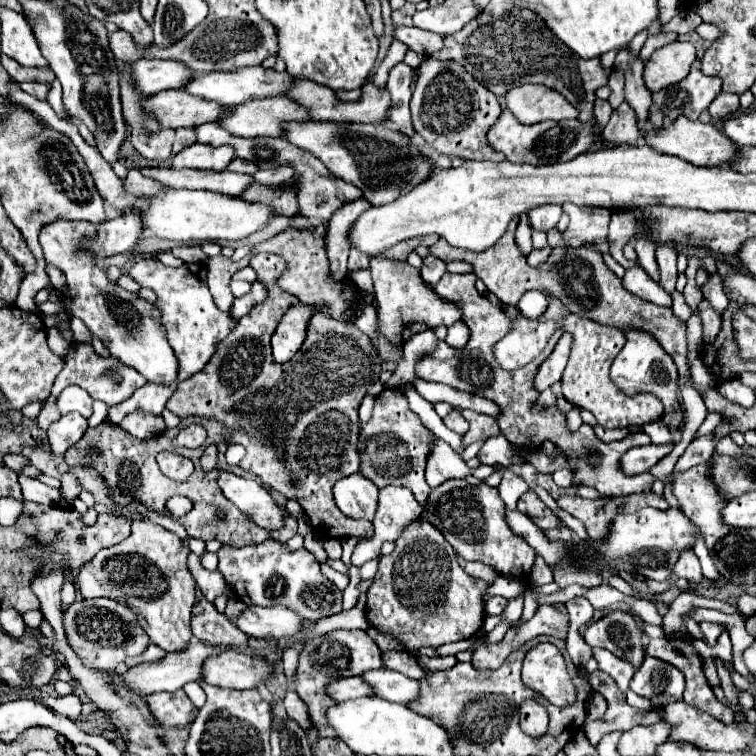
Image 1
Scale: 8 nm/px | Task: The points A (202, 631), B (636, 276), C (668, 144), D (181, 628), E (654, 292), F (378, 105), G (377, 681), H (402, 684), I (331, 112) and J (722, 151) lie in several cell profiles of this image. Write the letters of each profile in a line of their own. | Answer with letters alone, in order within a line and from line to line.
A
B E
C J
D
F I
G H

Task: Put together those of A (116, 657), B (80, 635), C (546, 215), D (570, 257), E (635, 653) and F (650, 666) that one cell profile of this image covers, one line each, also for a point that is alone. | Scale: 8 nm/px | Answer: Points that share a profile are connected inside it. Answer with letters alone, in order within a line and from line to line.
A B
C
D
E
F

